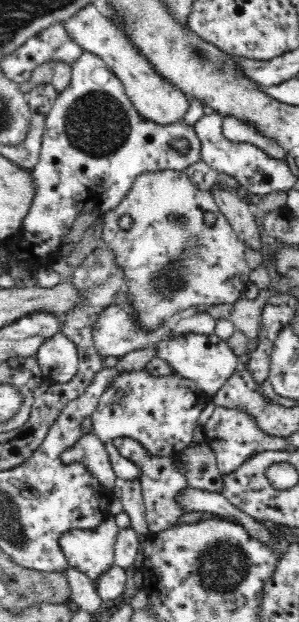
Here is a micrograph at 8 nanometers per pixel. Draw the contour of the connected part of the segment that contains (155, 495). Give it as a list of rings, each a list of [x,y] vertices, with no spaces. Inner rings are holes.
[[[116,438],[114,439],[115,447],[122,457],[128,461],[136,463],[140,469],[140,486],[142,487],[143,502],[145,505],[145,520],[148,522],[148,529],[154,534],[162,533],[167,529],[175,527],[178,518],[185,512],[179,506],[178,498],[182,490],[189,486],[186,477],[179,471],[178,463],[172,456],[160,456],[150,454],[146,448],[133,438]]]

